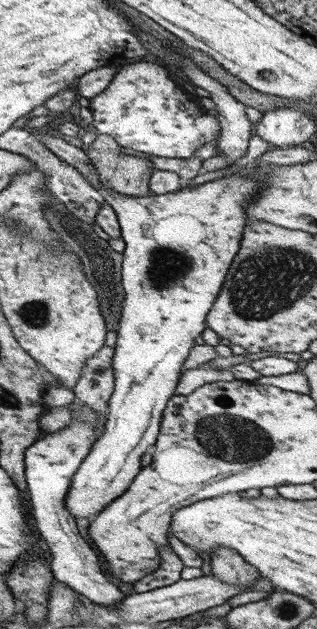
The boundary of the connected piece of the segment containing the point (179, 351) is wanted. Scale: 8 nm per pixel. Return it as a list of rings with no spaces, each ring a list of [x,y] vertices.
[[[32,123],[28,127],[39,143],[71,165],[78,173],[104,198],[116,214],[120,236],[125,244],[121,252],[120,285],[123,290],[123,302],[119,312],[116,341],[111,357],[113,368],[113,391],[107,400],[106,421],[104,428],[93,442],[87,455],[80,461],[75,473],[71,476],[63,505],[73,519],[88,519],[96,516],[106,505],[119,497],[133,478],[142,468],[139,459],[149,445],[155,443],[161,422],[161,415],[167,401],[174,394],[175,387],[181,377],[183,361],[189,349],[195,345],[195,337],[199,337],[206,327],[206,317],[209,308],[219,290],[223,286],[231,260],[239,249],[239,240],[243,227],[247,223],[244,207],[257,194],[256,185],[260,185],[246,173],[231,175],[203,185],[191,188],[177,189],[175,193],[163,195],[146,195],[146,197],[128,197],[119,195],[111,189],[98,185],[96,176],[88,163],[83,150],[60,137],[51,136],[46,130]]]

